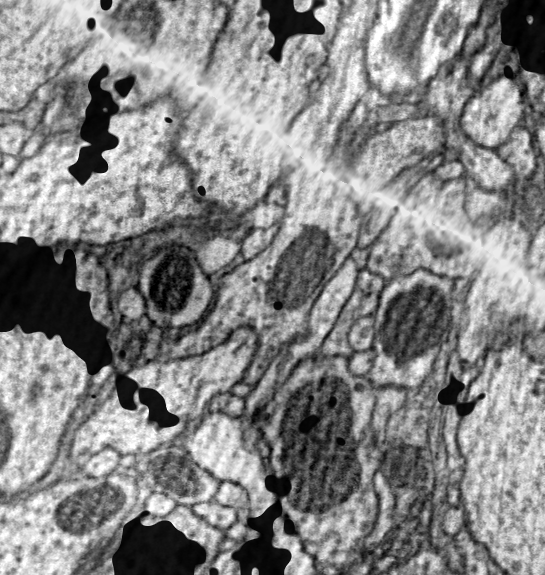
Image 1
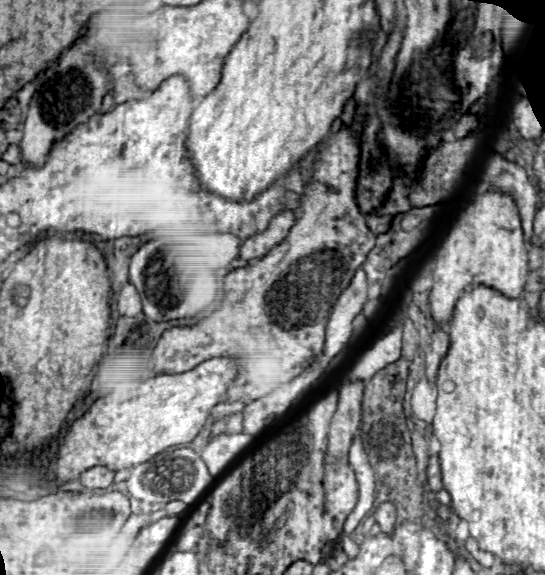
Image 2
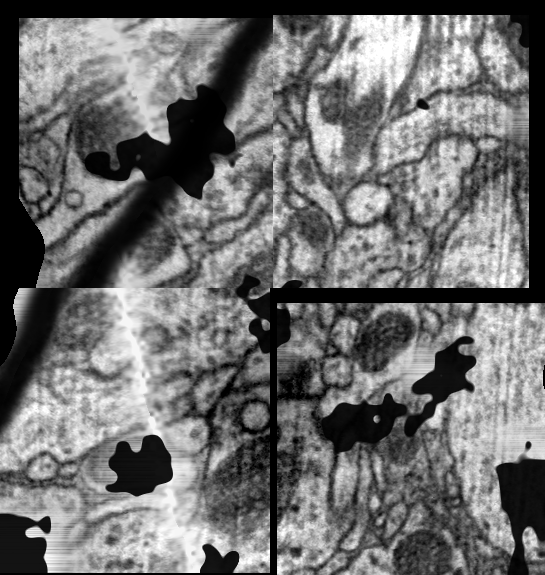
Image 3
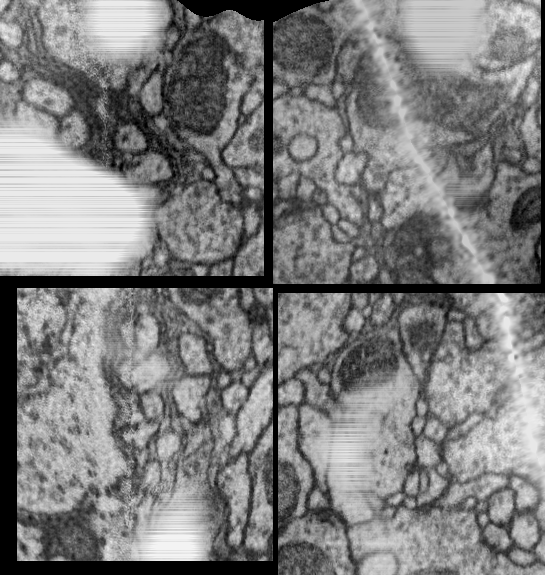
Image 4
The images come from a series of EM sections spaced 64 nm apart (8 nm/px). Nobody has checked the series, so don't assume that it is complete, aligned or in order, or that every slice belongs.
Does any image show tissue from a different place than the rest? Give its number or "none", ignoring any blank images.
4

